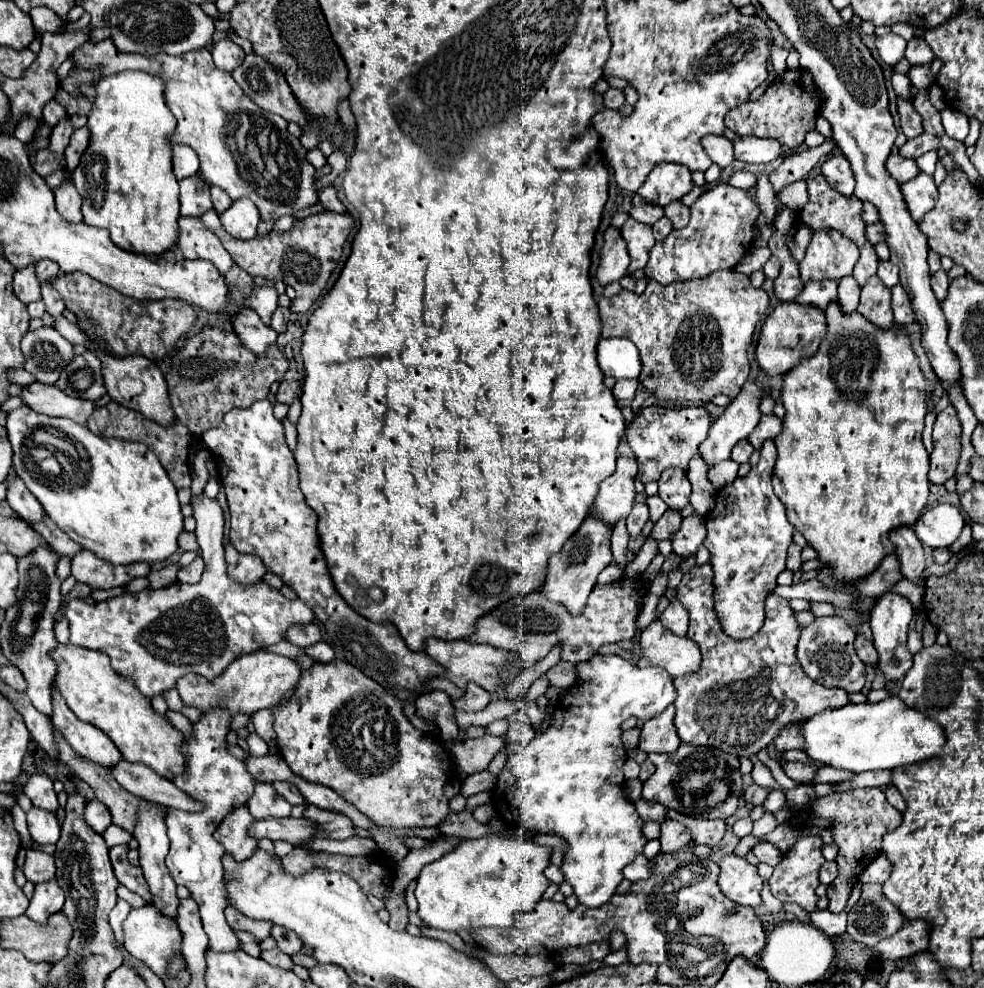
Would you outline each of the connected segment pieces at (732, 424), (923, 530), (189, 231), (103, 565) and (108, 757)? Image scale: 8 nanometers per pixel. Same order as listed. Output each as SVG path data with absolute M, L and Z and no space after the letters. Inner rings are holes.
M747 379L739 395L725 407L725 413L715 419L707 439L703 441L701 455L709 465L729 459L737 441L745 439L761 419L759 403L763 399L763 387L757 381Z
M943 503L925 511L913 529L921 543L929 547L949 547L961 535L963 527L965 519L961 511L953 505Z
M181 217L179 219L179 237L177 247L181 249L185 259L205 259L211 261L221 275L227 275L227 271L235 265L231 255L225 251L225 247L207 231L199 219Z
M81 551L73 559L73 577L81 583L91 585L93 589L111 589L127 585L135 577L149 575L149 563L131 563L131 565L113 565L95 557L91 551Z
M53 695L53 727L65 737L65 741L85 759L91 763L113 767L123 759L115 743L95 725L85 723L69 711L67 703L63 703L61 695Z

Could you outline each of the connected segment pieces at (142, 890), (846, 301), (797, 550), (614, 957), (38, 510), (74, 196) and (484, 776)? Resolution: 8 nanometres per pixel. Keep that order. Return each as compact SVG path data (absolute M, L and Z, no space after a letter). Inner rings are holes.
M117 845L117 847L111 847L109 855L111 855L111 863L113 863L113 869L115 869L115 877L119 879L121 885L125 885L129 891L141 895L147 903L151 903L151 891L149 891L149 885L143 877L143 871L141 867L133 867L129 865L127 861L127 851L129 847L127 845Z
M849 275L847 279L841 279L839 281L839 307L843 313L853 313L857 309L857 303L859 303L859 285L855 285L853 277Z
M795 543L789 547L789 553L787 553L787 569L789 571L799 571L801 567L801 547L797 547Z
M625 946L615 952L611 952L603 959L604 964L608 966L618 966L625 961L627 961L627 950Z
M17 477L9 479L7 503L11 505L11 509L13 509L25 523L29 523L29 525L43 523L45 511L43 511L41 503L27 491L27 487L23 487L23 481L19 481Z
M67 181L61 183L59 187L53 189L55 193L55 203L57 203L57 211L63 215L63 219L71 221L71 223L81 223L83 215L81 215L81 195L75 189L75 183Z
M481 771L481 773L475 773L475 775L469 775L461 787L461 795L469 797L469 795L475 795L475 793L481 793L481 791L491 791L497 783L497 775L493 775L491 771Z

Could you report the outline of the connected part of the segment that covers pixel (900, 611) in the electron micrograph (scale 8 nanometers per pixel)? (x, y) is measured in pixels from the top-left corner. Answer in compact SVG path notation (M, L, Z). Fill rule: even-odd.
M893 591L879 597L877 603L871 609L869 625L873 629L873 641L875 641L875 649L879 653L877 667L885 673L887 681L901 679L907 673L907 669L911 667L911 663L913 663L913 659L911 659L911 655L907 651L907 629L909 629L909 623L913 621L913 615L915 615L915 611L913 611L911 601L905 595L893 593Z

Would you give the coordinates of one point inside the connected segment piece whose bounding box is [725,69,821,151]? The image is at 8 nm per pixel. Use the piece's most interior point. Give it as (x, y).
(784, 112)

